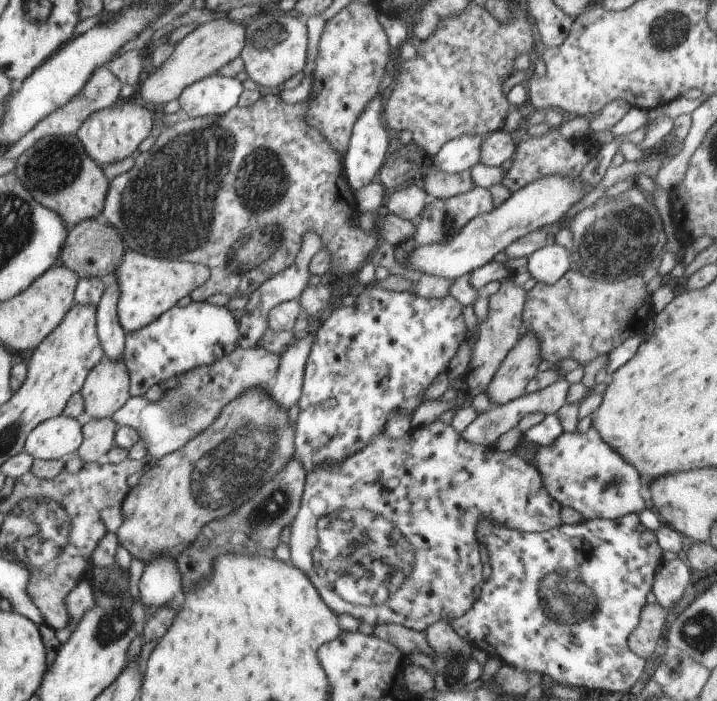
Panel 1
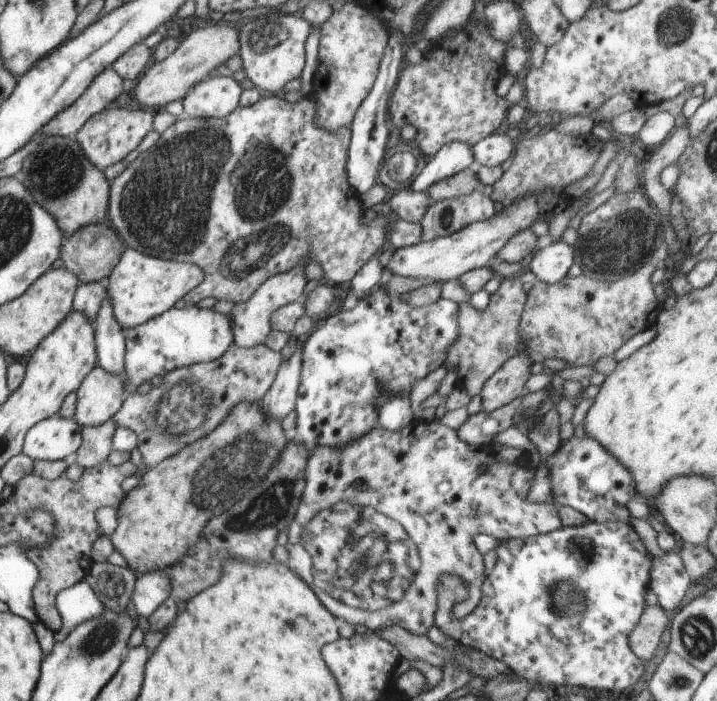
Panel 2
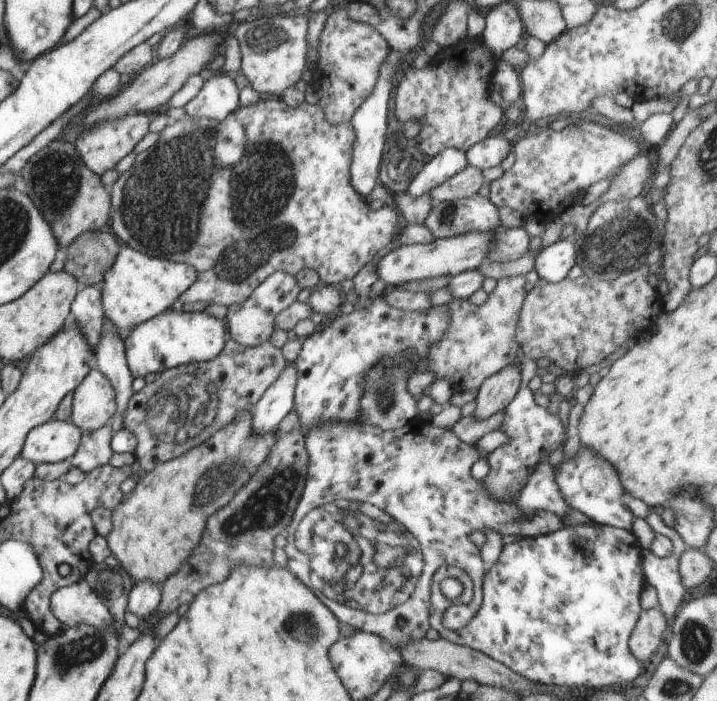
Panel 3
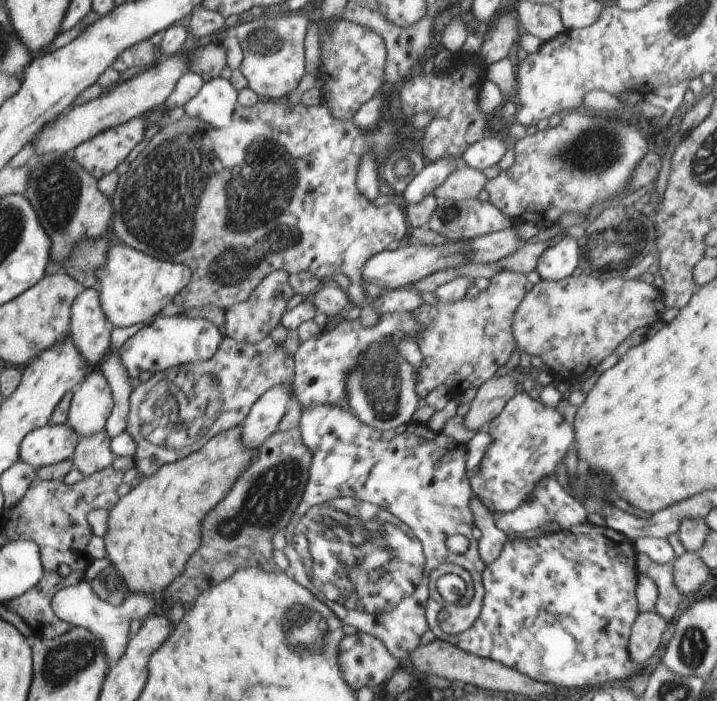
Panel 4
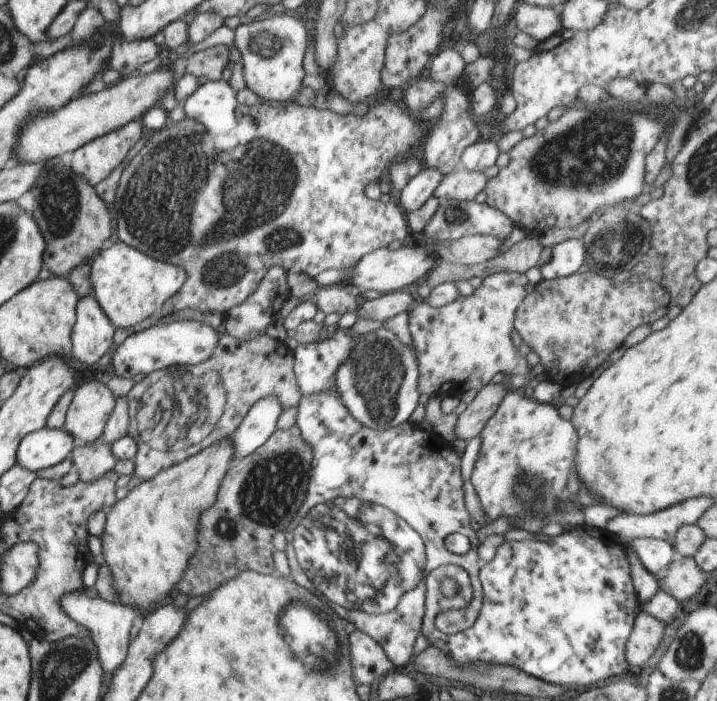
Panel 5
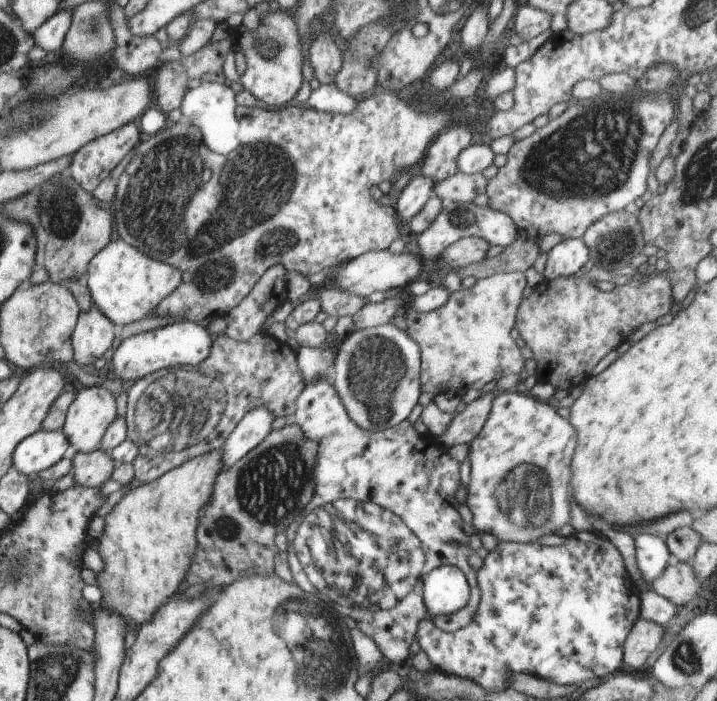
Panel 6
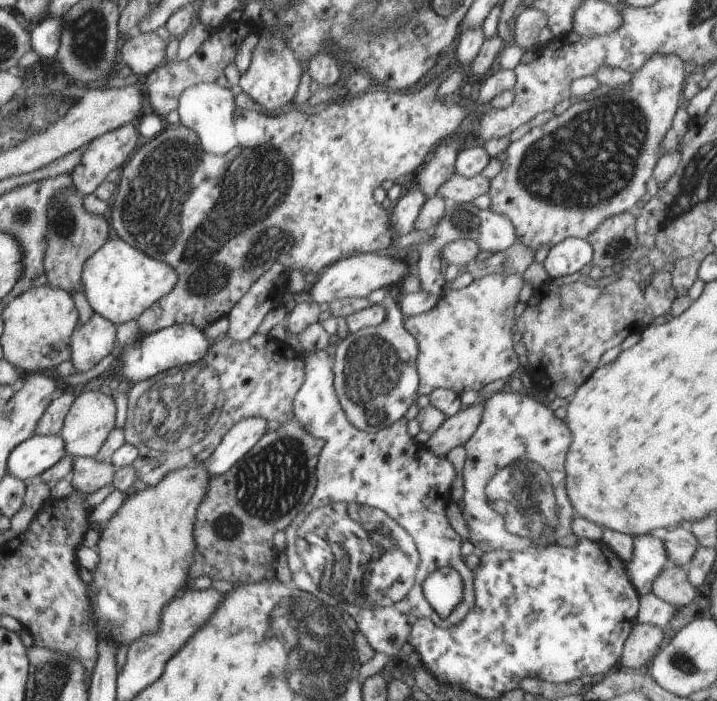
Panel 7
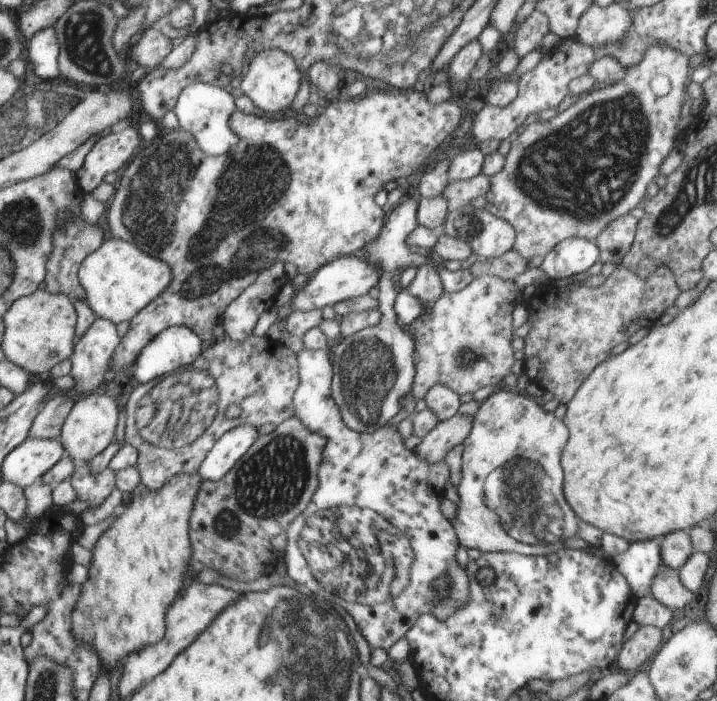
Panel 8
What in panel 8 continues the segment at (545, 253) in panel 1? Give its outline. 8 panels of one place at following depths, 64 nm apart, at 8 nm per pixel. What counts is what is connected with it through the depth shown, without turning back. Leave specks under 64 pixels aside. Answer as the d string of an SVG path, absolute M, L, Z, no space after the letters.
M569 239L560 242L545 256L541 269L549 278L560 280L568 277L581 277L596 260L599 248L594 241Z

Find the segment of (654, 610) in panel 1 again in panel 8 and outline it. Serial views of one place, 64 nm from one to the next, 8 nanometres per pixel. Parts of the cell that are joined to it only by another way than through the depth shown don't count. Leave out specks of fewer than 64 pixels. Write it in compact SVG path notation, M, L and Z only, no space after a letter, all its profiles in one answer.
M641 626L624 642L618 657L618 666L624 672L640 671L659 651L662 642L662 629Z

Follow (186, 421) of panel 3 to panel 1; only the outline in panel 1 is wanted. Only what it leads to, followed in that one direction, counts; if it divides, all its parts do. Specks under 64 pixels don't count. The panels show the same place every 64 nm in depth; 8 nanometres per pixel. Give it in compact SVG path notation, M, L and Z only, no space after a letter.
M238 347L229 355L224 355L220 360L208 365L198 367L177 377L177 385L173 389L164 392L164 398L158 402L149 402L145 397L130 397L114 414L111 419L121 426L129 426L136 429L139 438L144 440L147 454L156 460L182 448L189 440L198 436L206 427L209 427L220 411L232 400L237 399L243 392L260 387L266 391L270 381L277 375L281 355L269 353L262 347L243 349Z

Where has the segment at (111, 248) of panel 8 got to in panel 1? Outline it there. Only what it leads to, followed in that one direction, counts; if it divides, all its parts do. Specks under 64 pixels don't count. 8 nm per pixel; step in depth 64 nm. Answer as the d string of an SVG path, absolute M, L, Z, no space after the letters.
M125 247L122 264L114 274L119 280L120 289L117 315L125 332L131 333L154 322L176 305L182 305L192 292L205 284L211 272L202 263L156 258Z

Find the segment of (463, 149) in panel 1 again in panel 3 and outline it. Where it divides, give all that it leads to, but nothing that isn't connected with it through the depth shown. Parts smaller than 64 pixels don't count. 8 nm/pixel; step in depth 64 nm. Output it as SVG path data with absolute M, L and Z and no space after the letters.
M454 147L441 150L436 156L426 159L423 168L409 179L408 192L418 198L467 166L467 156L463 150Z

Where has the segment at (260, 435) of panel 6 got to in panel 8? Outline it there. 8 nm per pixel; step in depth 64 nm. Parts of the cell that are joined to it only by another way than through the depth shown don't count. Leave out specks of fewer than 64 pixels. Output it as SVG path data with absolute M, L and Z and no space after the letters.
M241 424L225 432L207 452L199 466L202 480L217 481L228 474L232 467L250 450L257 441L260 426Z

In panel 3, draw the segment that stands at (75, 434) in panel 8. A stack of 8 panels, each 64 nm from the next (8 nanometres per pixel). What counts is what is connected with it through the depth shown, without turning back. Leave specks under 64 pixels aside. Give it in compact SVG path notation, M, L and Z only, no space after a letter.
M93 367L74 389L71 422L82 431L102 428L117 411L116 397L110 379Z

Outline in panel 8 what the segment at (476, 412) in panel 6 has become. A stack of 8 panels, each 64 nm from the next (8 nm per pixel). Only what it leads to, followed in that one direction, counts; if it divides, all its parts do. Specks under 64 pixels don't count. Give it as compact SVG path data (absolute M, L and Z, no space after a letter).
M456 413L452 418L440 421L425 437L414 451L429 463L444 460L446 454L457 444L463 444L473 427L475 415Z

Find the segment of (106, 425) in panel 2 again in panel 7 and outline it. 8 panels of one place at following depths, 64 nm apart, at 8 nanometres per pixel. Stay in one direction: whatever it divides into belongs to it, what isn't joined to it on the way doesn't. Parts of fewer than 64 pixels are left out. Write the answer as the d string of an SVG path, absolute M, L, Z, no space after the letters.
M75 457L73 459L73 470L71 473L72 489L82 494L92 494L99 488L112 484L116 468L111 462L96 460L96 457Z

